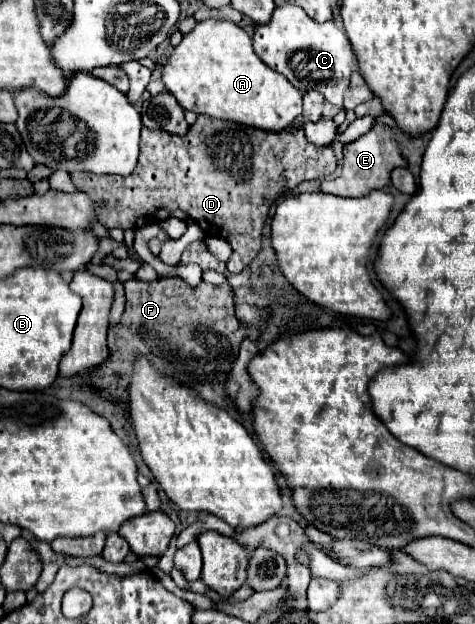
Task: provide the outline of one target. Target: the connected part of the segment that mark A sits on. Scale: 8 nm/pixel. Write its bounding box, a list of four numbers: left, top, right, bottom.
[162,19,302,131]

